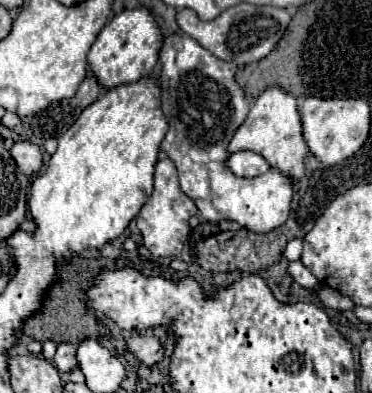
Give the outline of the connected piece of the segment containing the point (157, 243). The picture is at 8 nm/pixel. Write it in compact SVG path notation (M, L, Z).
M163 158L163 160L157 162L153 180L155 180L153 194L149 196L149 200L145 202L145 206L137 214L137 228L139 228L141 236L143 236L143 246L151 254L163 256L163 258L175 258L175 256L181 254L181 250L187 244L187 238L189 238L189 232L191 232L189 218L197 214L197 208L191 202L191 198L187 198L179 190L175 166L173 166L173 162L169 158Z

